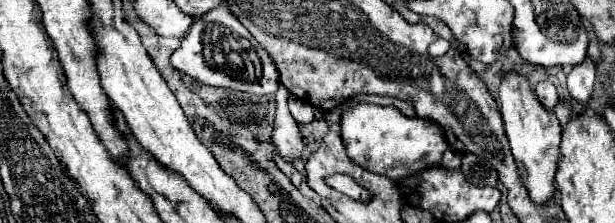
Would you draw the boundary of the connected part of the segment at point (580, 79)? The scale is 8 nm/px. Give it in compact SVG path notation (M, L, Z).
M587 57L581 65L573 67L567 75L567 87L569 87L569 93L571 97L577 101L577 103L587 103L589 97L591 97L591 91L593 91L593 81L595 81L595 63Z

